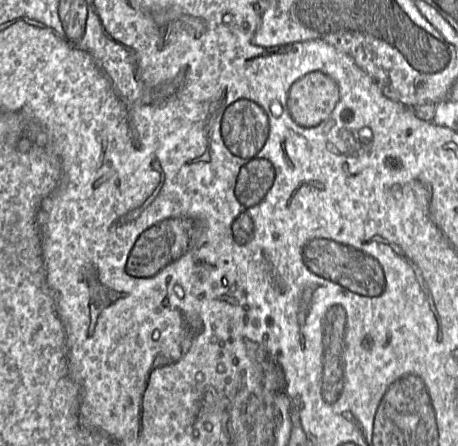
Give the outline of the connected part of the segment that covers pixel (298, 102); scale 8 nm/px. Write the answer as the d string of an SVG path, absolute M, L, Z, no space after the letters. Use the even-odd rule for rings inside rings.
M313 71L292 84L287 97L291 118L311 128L325 121L339 100L337 84L321 71Z

